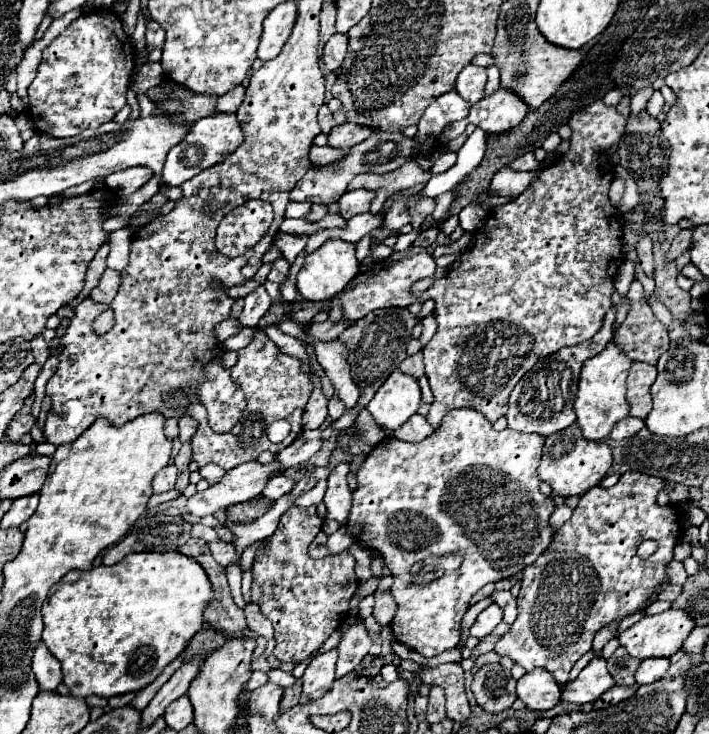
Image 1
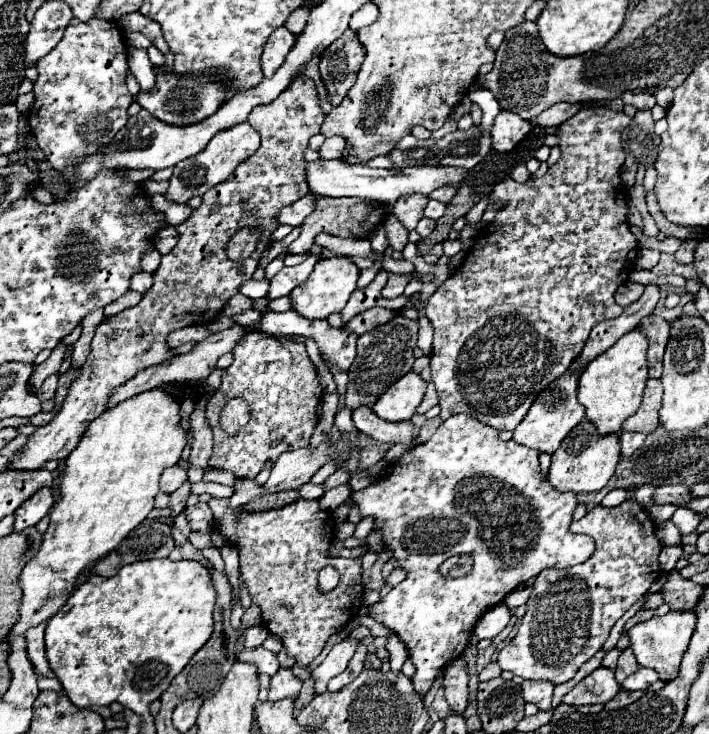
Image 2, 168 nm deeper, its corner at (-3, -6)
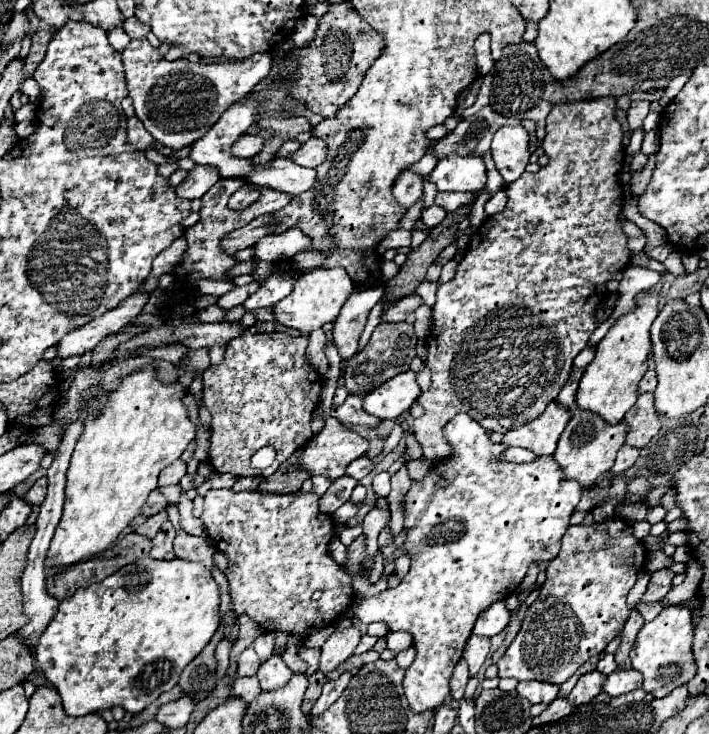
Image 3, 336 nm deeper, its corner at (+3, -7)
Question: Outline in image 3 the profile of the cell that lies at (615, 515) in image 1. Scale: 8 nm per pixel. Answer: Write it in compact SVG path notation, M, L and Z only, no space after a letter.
M610 518L592 526L570 526L562 538L558 558L554 558L546 568L546 582L540 588L538 600L526 610L526 618L516 640L496 662L500 670L498 676L564 684L588 658L600 654L620 634L632 612L626 604L626 596L634 586L638 572L644 568L646 556L642 542L632 536L630 524L622 518Z

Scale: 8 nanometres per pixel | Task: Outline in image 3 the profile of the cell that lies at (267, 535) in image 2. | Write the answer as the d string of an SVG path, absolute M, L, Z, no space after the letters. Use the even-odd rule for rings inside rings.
M208 490L204 496L202 522L214 546L228 558L228 582L234 612L248 614L260 628L268 632L284 630L300 640L308 638L322 626L334 624L354 600L352 578L338 566L328 552L328 542L334 536L334 522L330 514L318 510L318 496L314 492L294 494L264 494L264 492L232 492ZM322 590L322 598L312 602L312 594Z

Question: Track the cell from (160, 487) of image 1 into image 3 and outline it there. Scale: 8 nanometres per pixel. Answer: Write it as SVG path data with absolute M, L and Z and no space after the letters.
M176 460L174 464L166 466L162 472L160 472L160 480L158 484L160 486L170 486L170 484L178 484L180 478L186 474L186 464L182 460Z

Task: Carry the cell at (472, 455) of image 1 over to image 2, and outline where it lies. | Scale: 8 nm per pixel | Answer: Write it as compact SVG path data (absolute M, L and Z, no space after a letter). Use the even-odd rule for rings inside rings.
M460 413L448 417L430 441L404 451L374 483L352 493L360 517L374 517L374 529L382 533L384 545L408 573L400 585L384 595L384 599L370 605L370 617L392 629L406 643L408 657L416 665L412 683L420 695L430 689L444 665L462 655L470 631L484 611L500 603L520 583L536 577L542 569L562 569L584 563L594 551L590 537L574 535L570 531L572 511L578 505L576 493L560 493L546 485L540 477L538 455L538 451L528 449L514 439L500 441L496 429ZM460 553L474 557L472 571L458 581L442 581L438 567L448 557Z

